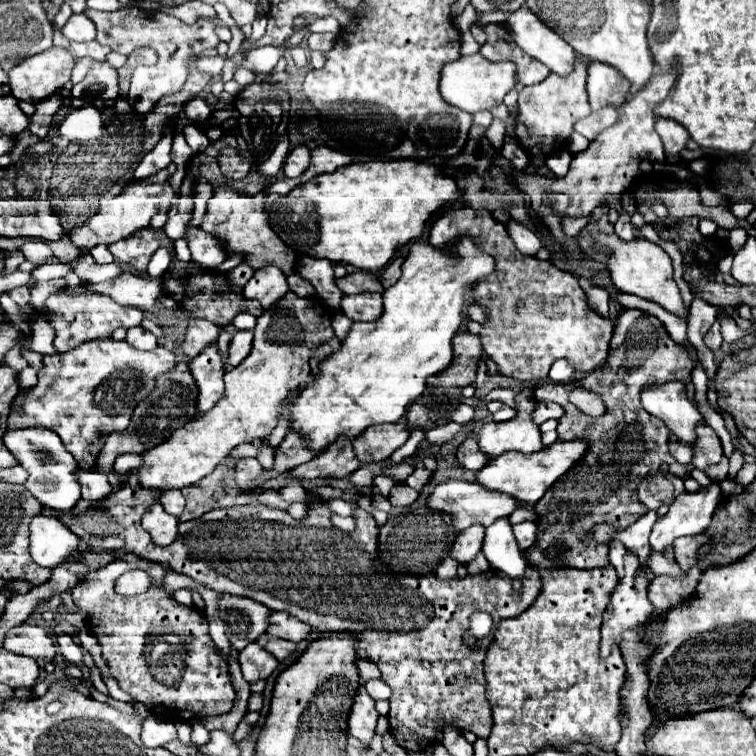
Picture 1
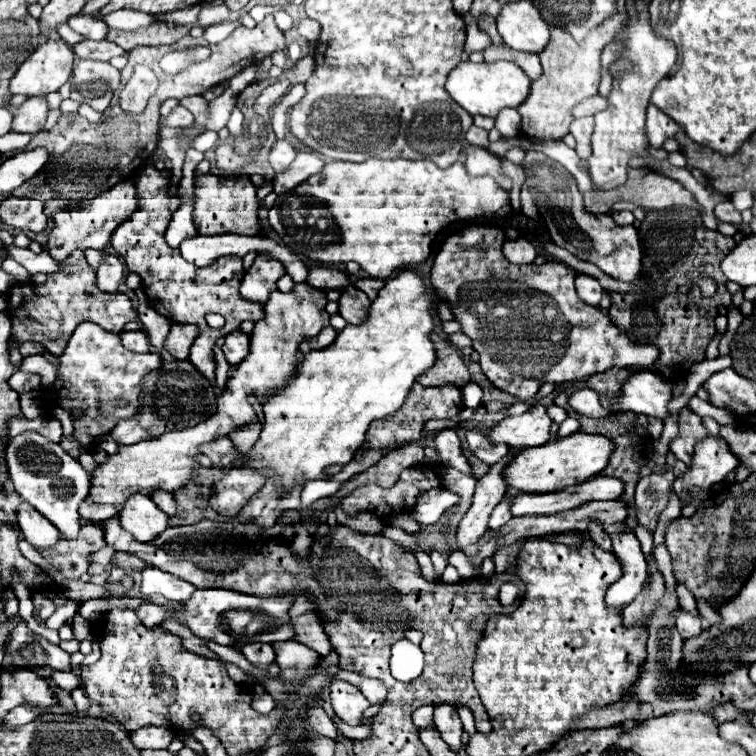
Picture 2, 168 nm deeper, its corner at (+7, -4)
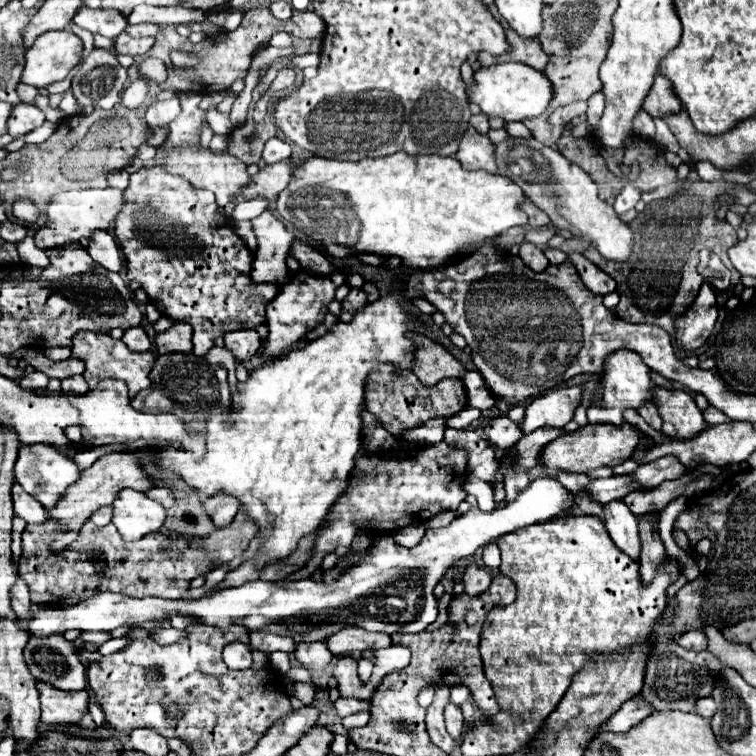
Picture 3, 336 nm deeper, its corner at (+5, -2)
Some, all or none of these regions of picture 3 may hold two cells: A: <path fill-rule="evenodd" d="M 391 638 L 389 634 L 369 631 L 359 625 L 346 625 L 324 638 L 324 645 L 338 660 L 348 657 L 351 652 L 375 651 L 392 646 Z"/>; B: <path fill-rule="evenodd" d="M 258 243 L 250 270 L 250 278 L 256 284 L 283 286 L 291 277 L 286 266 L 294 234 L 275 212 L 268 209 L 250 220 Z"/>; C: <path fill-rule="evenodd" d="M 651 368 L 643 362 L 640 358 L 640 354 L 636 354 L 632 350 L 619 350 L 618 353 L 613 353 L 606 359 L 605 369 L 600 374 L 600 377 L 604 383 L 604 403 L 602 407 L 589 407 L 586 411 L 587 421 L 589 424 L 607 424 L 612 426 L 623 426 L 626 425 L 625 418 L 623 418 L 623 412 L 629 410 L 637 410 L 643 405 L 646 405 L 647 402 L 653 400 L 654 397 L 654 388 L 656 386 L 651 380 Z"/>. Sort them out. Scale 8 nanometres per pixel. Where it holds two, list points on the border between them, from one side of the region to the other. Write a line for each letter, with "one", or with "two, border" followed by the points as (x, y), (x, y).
A: one
B: one
C: one

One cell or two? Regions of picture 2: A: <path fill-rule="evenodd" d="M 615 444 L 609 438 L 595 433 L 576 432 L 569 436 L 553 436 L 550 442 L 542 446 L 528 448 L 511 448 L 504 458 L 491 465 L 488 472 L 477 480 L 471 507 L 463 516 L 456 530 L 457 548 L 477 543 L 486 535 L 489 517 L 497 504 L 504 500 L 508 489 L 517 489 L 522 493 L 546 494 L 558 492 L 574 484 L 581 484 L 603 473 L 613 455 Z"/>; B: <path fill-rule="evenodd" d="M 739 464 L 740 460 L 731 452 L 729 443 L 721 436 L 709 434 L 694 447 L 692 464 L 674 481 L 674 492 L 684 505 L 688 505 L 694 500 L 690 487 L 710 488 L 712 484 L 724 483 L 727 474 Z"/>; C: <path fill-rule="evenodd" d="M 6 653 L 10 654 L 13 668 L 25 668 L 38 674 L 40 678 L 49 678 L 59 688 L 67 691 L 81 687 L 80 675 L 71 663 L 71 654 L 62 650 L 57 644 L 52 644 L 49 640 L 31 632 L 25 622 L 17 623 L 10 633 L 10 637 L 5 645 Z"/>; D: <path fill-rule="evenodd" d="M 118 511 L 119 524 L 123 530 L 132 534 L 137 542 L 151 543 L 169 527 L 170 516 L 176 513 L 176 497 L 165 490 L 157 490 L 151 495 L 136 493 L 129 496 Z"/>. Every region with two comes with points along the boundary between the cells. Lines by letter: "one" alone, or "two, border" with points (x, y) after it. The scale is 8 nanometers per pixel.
A: two, border (518, 449), (501, 471), (501, 475), (510, 488)
B: one
C: two, border (75, 670), (68, 672), (55, 671), (50, 676), (51, 678)
D: two, border (150, 495), (150, 499), (169, 516)

